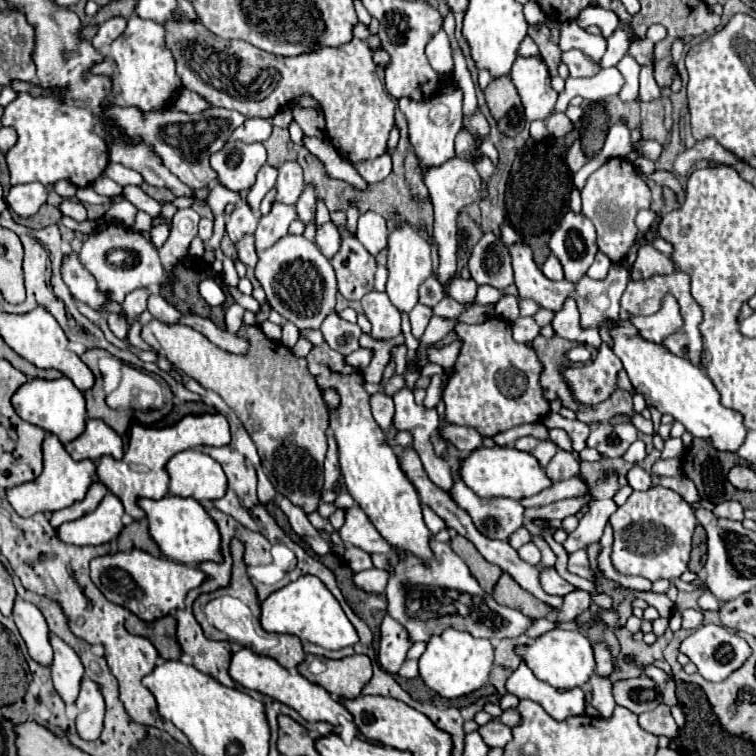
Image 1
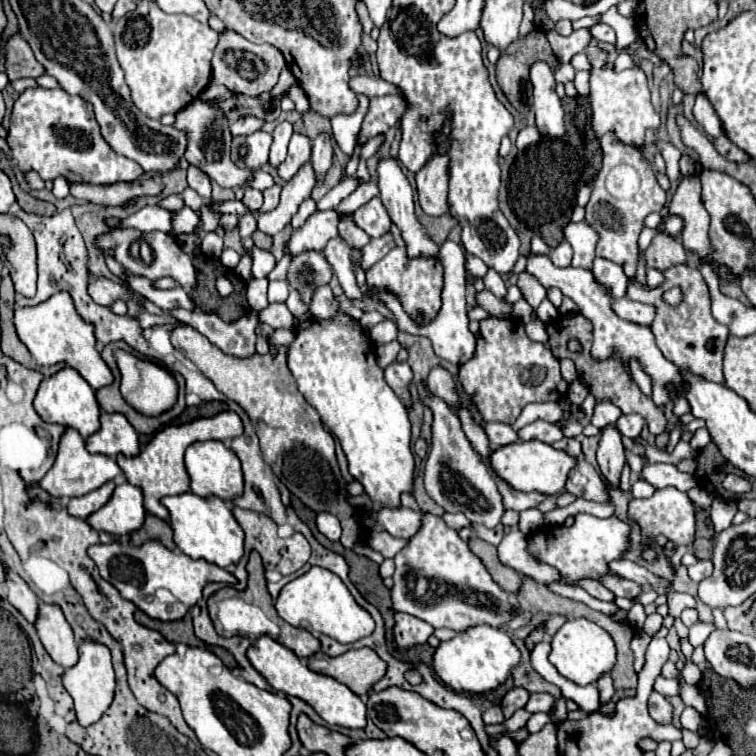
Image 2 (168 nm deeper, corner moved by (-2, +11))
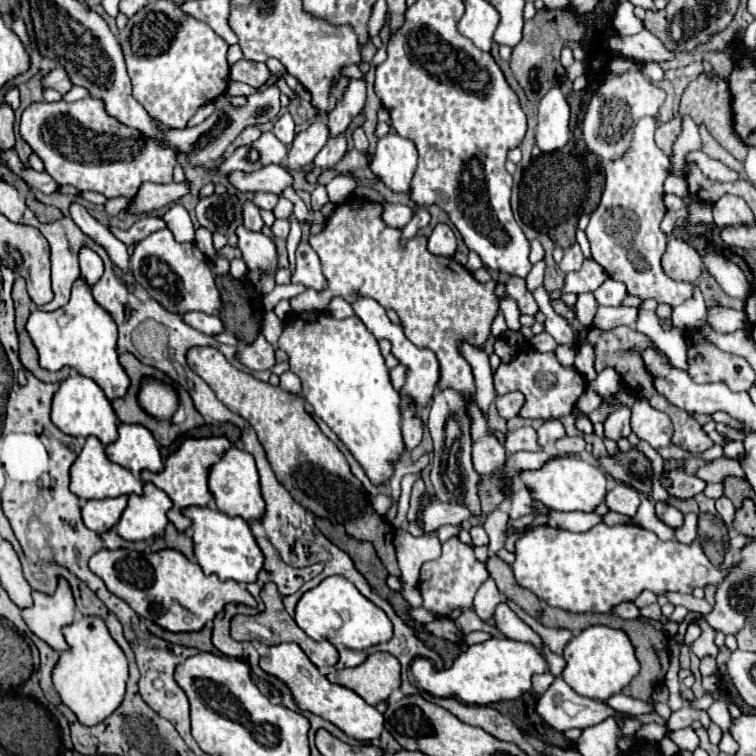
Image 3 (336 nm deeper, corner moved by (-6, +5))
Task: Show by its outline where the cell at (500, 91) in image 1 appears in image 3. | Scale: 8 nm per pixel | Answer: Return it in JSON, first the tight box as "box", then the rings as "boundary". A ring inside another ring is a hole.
{"box":[509,9,585,103],"boundary":[[[543,9],[531,21],[525,21],[523,39],[513,49],[509,67],[531,103],[537,103],[551,87],[565,81],[565,71],[559,61],[559,53],[563,49],[563,43],[567,41],[567,35],[571,35],[571,41],[581,41],[583,33],[585,33],[583,25],[577,23],[577,19],[569,9],[555,9],[555,11]]]}

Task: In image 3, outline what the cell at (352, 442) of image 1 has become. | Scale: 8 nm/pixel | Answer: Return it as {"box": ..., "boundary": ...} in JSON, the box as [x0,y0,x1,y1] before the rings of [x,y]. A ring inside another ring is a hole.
{"box":[279,311,407,485],"boundary":[[[323,311],[297,313],[285,325],[285,331],[279,339],[279,349],[289,355],[289,367],[301,379],[303,399],[311,403],[313,413],[321,417],[343,441],[373,485],[387,485],[395,471],[393,461],[399,461],[407,447],[401,435],[401,395],[391,385],[389,369],[385,367],[377,339],[367,331],[359,317],[335,319]]]}

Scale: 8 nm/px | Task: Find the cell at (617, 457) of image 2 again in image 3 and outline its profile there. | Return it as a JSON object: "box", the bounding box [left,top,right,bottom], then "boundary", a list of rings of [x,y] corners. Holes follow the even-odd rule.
{"box":[605,407,631,441],"boundary":[[[627,407],[613,411],[605,421],[605,437],[613,439],[613,441],[619,441],[621,437],[629,437],[629,433],[631,433],[629,415],[631,415],[631,411]]]}

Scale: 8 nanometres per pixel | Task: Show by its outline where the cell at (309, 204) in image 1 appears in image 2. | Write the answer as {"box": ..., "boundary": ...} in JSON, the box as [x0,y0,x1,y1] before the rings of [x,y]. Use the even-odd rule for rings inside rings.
{"box":[311,133,333,179],"boundary":[[[319,133],[313,139],[313,153],[311,153],[311,163],[317,173],[317,179],[323,179],[325,171],[331,167],[331,157],[333,157],[333,145],[331,145],[331,135]]]}

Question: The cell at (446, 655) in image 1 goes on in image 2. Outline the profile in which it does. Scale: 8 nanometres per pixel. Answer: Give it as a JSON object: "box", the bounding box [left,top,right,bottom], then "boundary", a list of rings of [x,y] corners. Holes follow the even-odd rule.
{"box":[433,625,521,695],"boundary":[[[475,625],[459,633],[451,641],[441,641],[433,657],[433,669],[437,677],[457,693],[483,695],[505,683],[505,679],[519,665],[519,661],[521,653],[505,631],[495,629],[491,625]]]}

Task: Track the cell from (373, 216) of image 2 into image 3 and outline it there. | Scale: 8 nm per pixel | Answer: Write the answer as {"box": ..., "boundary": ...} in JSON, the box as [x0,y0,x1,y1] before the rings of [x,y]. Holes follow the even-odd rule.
{"box":[381,203,413,229],"boundary":[[[383,203],[383,213],[381,213],[381,219],[387,227],[395,227],[395,229],[401,229],[405,227],[413,217],[413,211],[405,205],[391,205],[391,203]]]}

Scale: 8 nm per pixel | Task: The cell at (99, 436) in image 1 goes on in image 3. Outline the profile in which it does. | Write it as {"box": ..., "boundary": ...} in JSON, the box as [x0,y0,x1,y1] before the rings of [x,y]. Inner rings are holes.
{"box":[105,425,163,475],"boundary":[[[119,425],[119,437],[115,443],[105,447],[105,453],[107,453],[109,461],[129,469],[135,475],[143,469],[147,469],[147,471],[161,471],[163,469],[163,461],[161,461],[157,441],[153,439],[151,431],[147,431],[143,425]]]}

